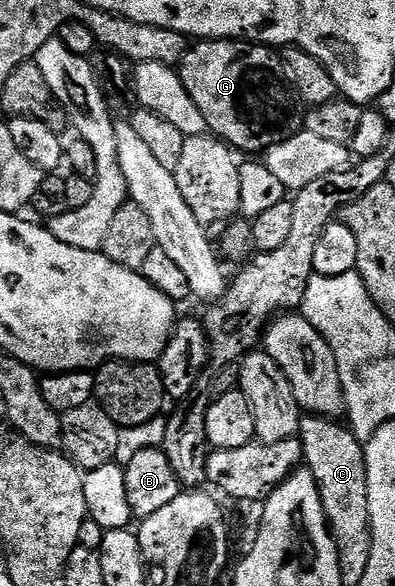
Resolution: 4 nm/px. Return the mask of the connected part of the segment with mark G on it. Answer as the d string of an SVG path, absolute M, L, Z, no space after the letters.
M199 39L188 48L177 66L177 72L185 91L189 91L189 99L193 99L193 103L197 103L197 111L205 115L208 130L226 141L232 150L244 149L247 155L259 155L277 143L285 143L285 139L304 132L304 102L287 78L283 58L274 48L257 45L254 41Z

